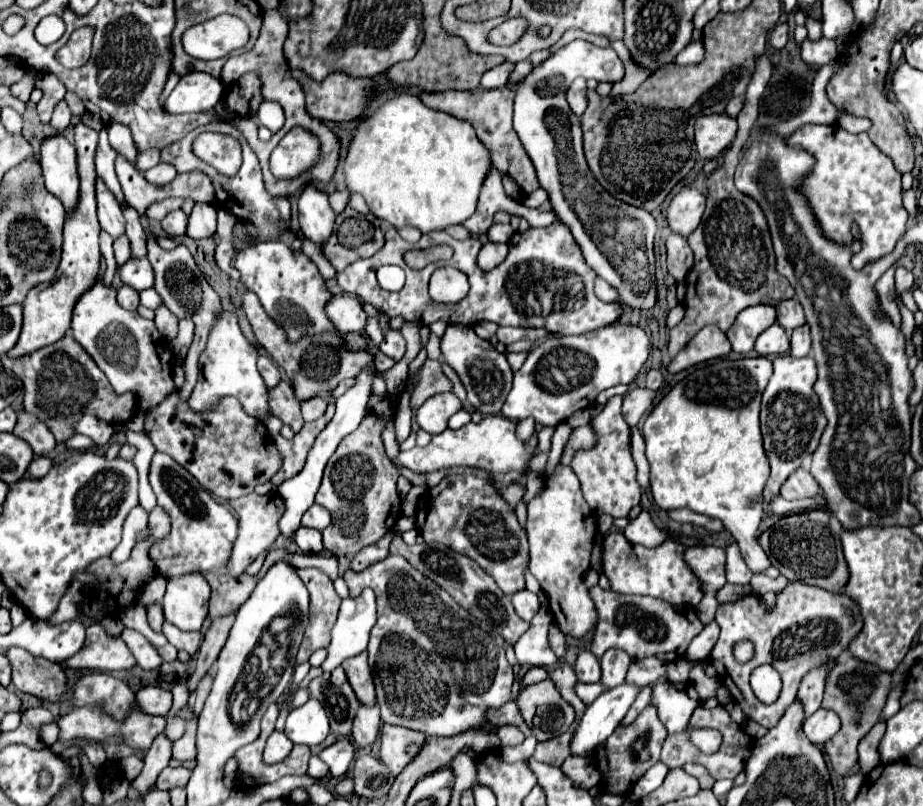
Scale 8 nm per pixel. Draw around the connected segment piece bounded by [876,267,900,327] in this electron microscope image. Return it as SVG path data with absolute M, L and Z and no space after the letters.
M890 267L882 277L880 277L880 281L876 283L876 291L878 291L878 295L880 295L880 307L884 309L884 313L888 315L888 319L896 325L896 327L900 327L900 313L898 313L898 307L896 307L896 303L894 303L894 267Z

